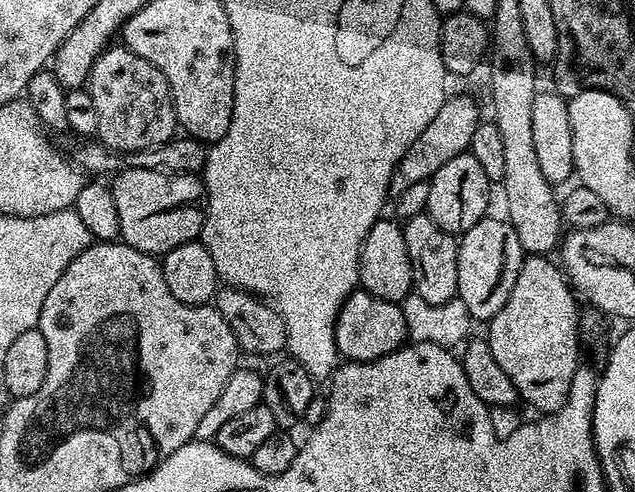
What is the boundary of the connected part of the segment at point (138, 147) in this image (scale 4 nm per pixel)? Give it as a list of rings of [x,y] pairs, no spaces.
[[[124,45],[110,46],[101,52],[93,63],[87,80],[87,89],[92,93],[92,101],[99,114],[98,140],[107,144],[112,151],[121,155],[131,152],[146,151],[150,147],[161,146],[169,142],[177,131],[177,114],[174,112],[173,98],[167,79],[157,66],[146,58],[139,57]]]

